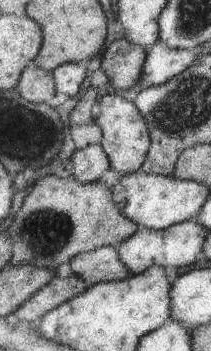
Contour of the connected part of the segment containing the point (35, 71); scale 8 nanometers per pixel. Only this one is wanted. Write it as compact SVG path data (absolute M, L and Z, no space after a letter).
M31 64L21 76L18 94L33 103L50 102L57 92L53 73Z

